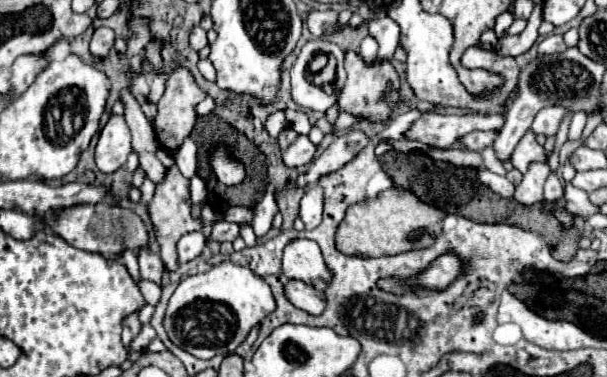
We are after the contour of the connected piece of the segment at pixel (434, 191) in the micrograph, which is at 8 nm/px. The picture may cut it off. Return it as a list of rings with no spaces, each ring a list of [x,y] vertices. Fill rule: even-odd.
[[[389,151],[381,157],[381,165],[385,169],[385,173],[395,181],[397,187],[409,189],[411,193],[415,193],[421,201],[443,209],[445,213],[457,213],[463,217],[469,217],[473,221],[481,221],[481,223],[497,223],[497,221],[505,221],[509,225],[521,225],[521,229],[529,229],[535,233],[541,233],[547,241],[547,245],[551,247],[551,253],[555,259],[559,261],[569,261],[575,251],[577,251],[577,241],[585,229],[585,221],[581,217],[573,217],[573,227],[563,229],[559,225],[559,221],[555,219],[555,215],[547,209],[565,209],[565,199],[559,201],[543,201],[543,203],[535,203],[531,207],[517,203],[515,199],[503,199],[499,195],[495,195],[487,185],[483,185],[477,179],[477,171],[471,167],[457,167],[453,163],[447,161],[435,161],[425,153],[399,153],[399,151]]]

